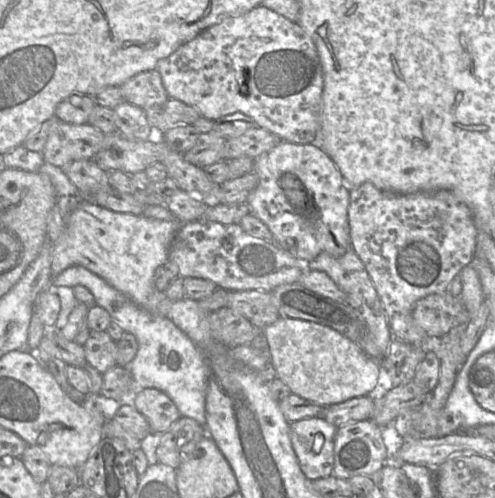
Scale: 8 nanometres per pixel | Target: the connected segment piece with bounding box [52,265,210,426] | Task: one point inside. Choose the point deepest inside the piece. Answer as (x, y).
(167, 359)

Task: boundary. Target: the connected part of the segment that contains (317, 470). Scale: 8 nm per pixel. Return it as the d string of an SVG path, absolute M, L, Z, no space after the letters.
M323 417L304 418L289 424L290 440L299 466L311 481L333 474L337 429Z

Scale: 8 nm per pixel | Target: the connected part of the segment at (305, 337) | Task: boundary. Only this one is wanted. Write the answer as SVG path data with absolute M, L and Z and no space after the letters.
M280 317L264 329L268 341L270 361L276 371L276 377L282 380L292 394L300 396L322 407L341 403L354 397L373 395L385 382L381 377L381 368L376 360L368 357L353 341L338 331L312 321Z

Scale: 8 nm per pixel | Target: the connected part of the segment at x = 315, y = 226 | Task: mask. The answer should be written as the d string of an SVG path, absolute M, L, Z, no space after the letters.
M280 141L273 149L255 158L254 172L258 176L258 184L249 195L246 203L249 205L250 214L260 219L272 233L276 243L289 251L296 258L303 261L310 261L317 257L320 253L325 252L331 256L338 257L346 253L351 247L351 239L348 222L348 206L349 206L349 186L345 182L335 163L330 157L315 144L312 143L291 143L288 141Z

